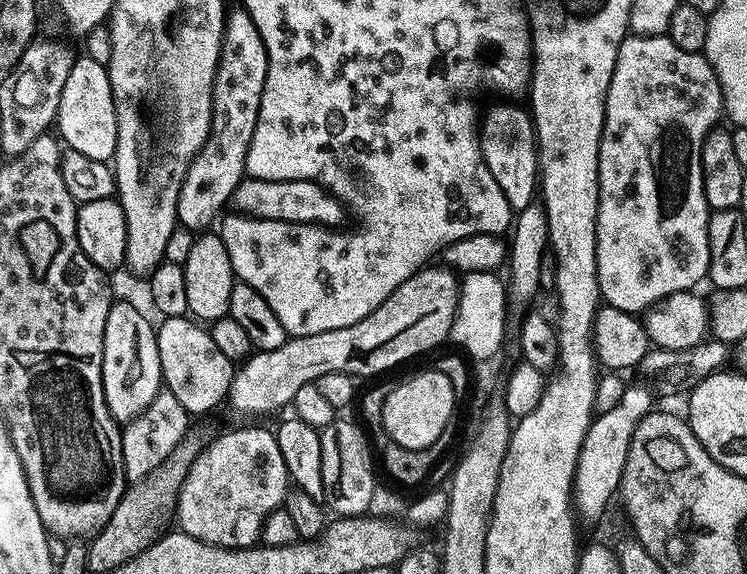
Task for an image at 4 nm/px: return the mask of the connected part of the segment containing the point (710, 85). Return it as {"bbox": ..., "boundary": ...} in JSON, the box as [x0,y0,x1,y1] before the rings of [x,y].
{"bbox":[596,34,724,314],"boundary":[[[629,34],[624,37],[618,50],[614,74],[610,78],[608,97],[604,103],[604,129],[600,135],[600,157],[598,158],[600,201],[596,219],[596,277],[605,305],[616,307],[620,311],[640,314],[659,300],[666,299],[670,294],[695,289],[697,287],[695,284],[707,277],[710,262],[710,246],[708,245],[710,209],[706,202],[702,178],[702,142],[711,128],[717,127],[719,120],[716,119],[722,116],[723,107],[724,99],[720,93],[720,83],[707,56],[699,52],[678,50],[678,46],[674,46],[674,42],[666,34],[663,36]]]}

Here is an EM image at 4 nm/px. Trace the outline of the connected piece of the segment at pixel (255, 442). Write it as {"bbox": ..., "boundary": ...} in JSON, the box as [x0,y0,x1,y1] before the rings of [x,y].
{"bbox":[176,428,289,548],"boundary":[[[236,428],[217,440],[213,439],[196,459],[194,466],[190,466],[176,503],[179,531],[220,548],[251,548],[260,540],[260,528],[264,519],[283,505],[284,496],[289,490],[288,467],[282,458],[282,450],[278,450],[275,431]]]}

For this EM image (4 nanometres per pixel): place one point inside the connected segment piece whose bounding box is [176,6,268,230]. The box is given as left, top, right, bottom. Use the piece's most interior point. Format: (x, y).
(217, 170)

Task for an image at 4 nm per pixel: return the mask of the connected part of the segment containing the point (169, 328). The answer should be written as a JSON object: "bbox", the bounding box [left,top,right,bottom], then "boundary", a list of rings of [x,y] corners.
{"bbox":[156,316,234,414],"boundary":[[[170,316],[159,321],[156,341],[160,355],[160,375],[163,383],[182,402],[189,414],[208,412],[225,402],[232,390],[234,362],[214,346],[211,331],[204,332],[199,323],[188,316]]]}

